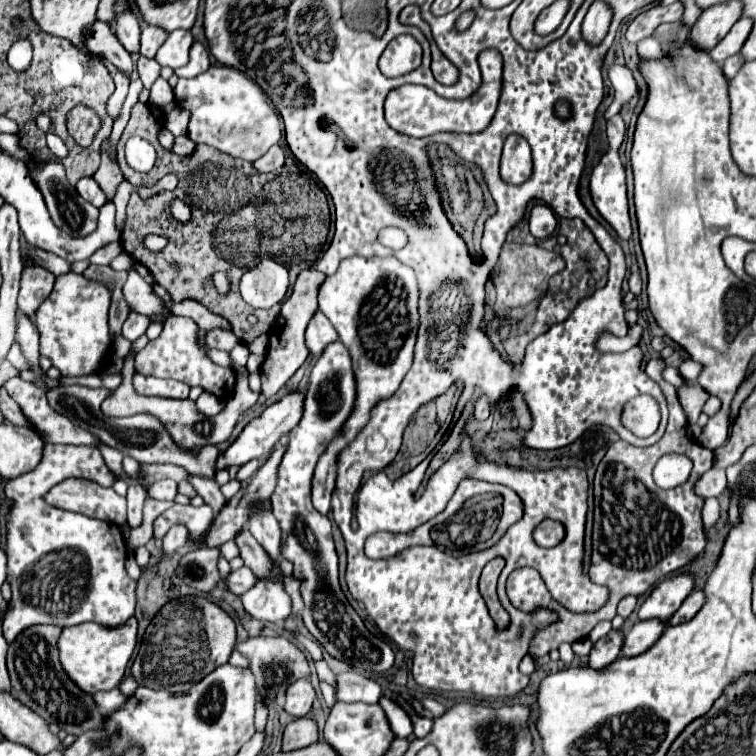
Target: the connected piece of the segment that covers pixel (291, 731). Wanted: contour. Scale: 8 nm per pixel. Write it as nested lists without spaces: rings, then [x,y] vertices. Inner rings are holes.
[[[303,716],[303,718],[297,718],[293,720],[287,728],[285,728],[285,734],[283,734],[283,750],[285,752],[291,752],[291,750],[299,750],[299,748],[305,748],[313,742],[319,740],[319,730],[317,730],[317,722]]]

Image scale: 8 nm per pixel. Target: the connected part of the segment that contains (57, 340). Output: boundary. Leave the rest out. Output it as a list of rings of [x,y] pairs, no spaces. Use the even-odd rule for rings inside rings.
[[[71,272],[57,276],[53,288],[34,318],[41,336],[41,356],[47,356],[63,376],[89,376],[103,370],[105,362],[111,358],[110,290],[99,280],[87,280]],[[67,328],[73,330],[73,334],[63,334]]]

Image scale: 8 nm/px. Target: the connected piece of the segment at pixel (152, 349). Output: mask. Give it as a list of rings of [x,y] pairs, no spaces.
[[[167,318],[161,336],[157,340],[147,342],[147,346],[135,354],[135,368],[145,376],[175,378],[189,386],[201,386],[205,392],[215,394],[219,400],[229,400],[235,388],[235,372],[231,368],[215,364],[207,356],[207,350],[199,344],[197,332],[199,326],[191,318]]]

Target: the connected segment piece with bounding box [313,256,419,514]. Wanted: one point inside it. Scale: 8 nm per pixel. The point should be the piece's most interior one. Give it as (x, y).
(373, 303)

